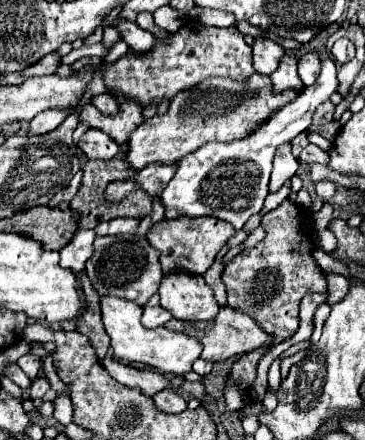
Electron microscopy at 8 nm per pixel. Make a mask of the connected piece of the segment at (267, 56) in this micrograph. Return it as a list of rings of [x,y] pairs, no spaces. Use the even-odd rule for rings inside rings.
[[[256,38],[254,46],[252,46],[252,54],[254,54],[254,70],[258,74],[270,76],[278,68],[278,64],[284,56],[284,50],[272,40]]]

